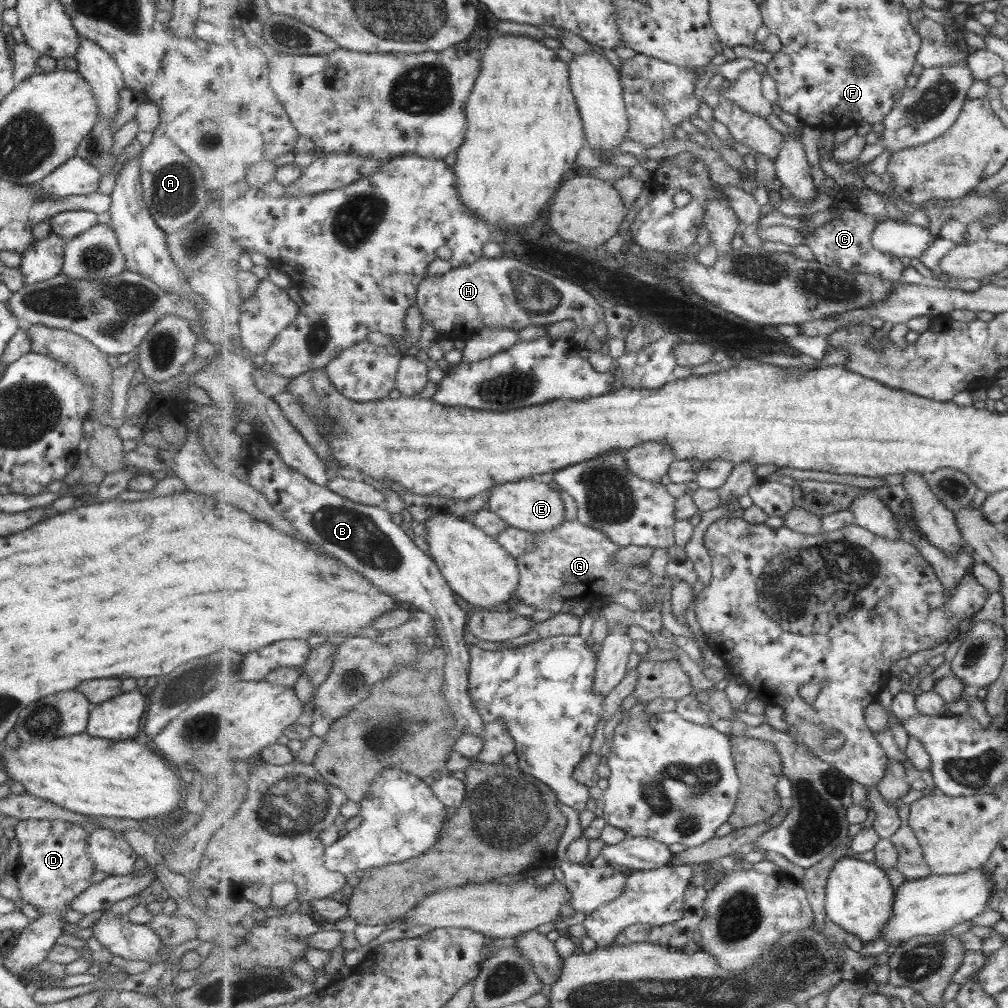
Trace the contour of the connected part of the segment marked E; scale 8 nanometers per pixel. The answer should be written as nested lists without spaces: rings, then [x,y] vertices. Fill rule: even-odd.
[[[525,477],[518,481],[499,484],[491,489],[488,508],[499,514],[511,527],[531,533],[551,531],[565,520],[565,502],[558,487],[541,482],[538,478]]]

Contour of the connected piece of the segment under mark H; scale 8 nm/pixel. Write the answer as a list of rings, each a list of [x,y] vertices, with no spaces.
[[[483,256],[474,264],[452,268],[442,276],[428,276],[419,285],[417,296],[423,323],[433,326],[440,338],[451,340],[461,336],[468,339],[489,327],[519,331],[531,325],[550,326],[563,320],[571,320],[573,331],[578,332],[604,320],[605,316],[604,306],[599,306],[585,288],[513,258]]]

